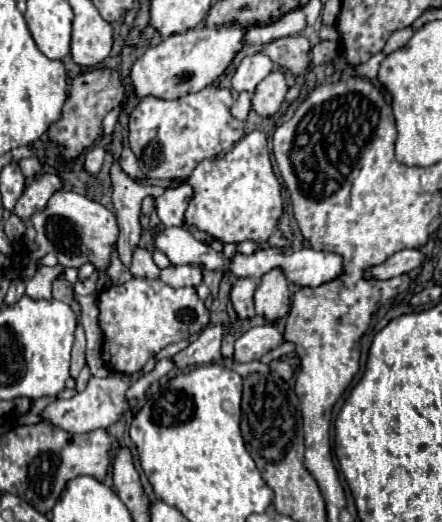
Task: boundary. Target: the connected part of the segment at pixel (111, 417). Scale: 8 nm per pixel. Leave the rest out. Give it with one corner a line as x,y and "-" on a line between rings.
109,371
107,377
99,379
99,377
91,377
87,383
87,389
83,393
73,395
71,399
57,399
51,405
47,405
47,409
41,413
43,421
51,421
57,427
63,427
65,431
71,433
89,433
93,429
107,429
111,425
115,425
123,413
129,409
129,401
125,397
127,389
143,375
143,371
137,373
117,373
117,371

